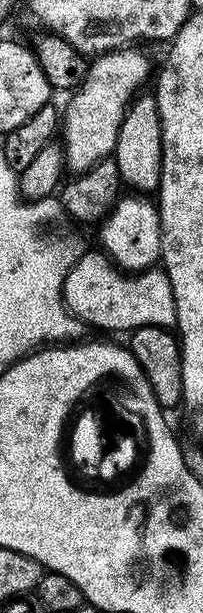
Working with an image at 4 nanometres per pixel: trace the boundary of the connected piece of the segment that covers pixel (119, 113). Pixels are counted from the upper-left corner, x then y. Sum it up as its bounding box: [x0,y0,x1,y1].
[62,46,152,173]

